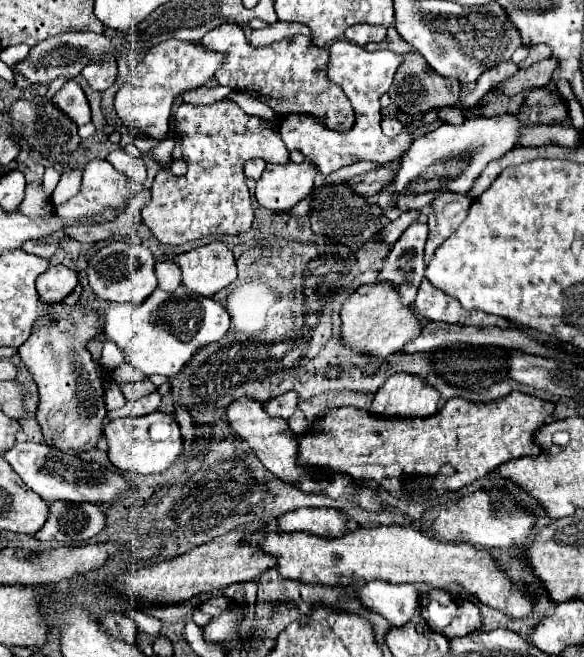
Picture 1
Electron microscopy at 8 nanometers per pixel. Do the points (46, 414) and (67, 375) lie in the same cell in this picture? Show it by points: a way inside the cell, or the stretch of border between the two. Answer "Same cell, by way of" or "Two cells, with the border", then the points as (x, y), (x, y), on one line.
Same cell, by way of (51, 400)

